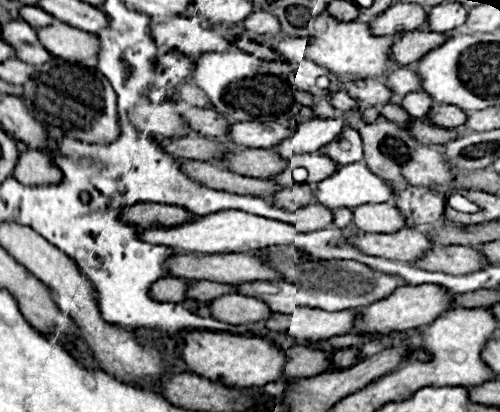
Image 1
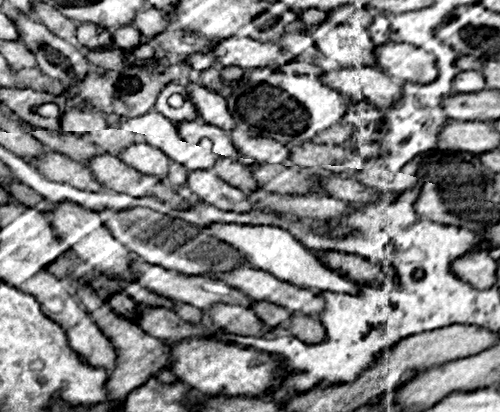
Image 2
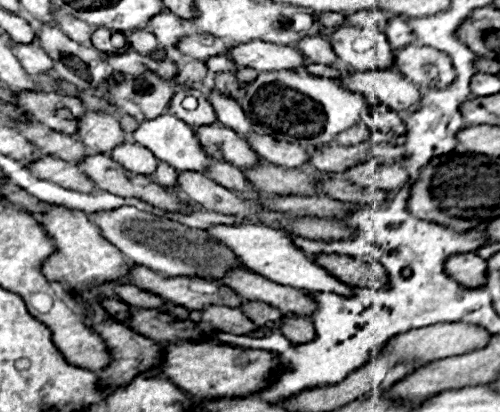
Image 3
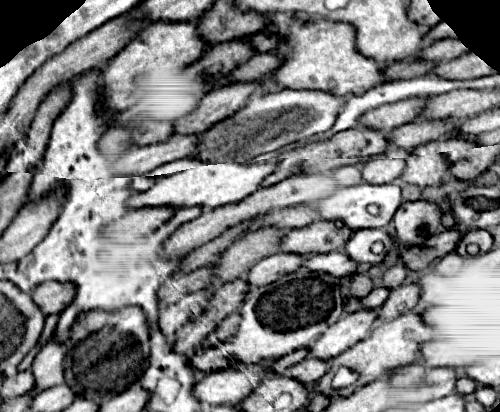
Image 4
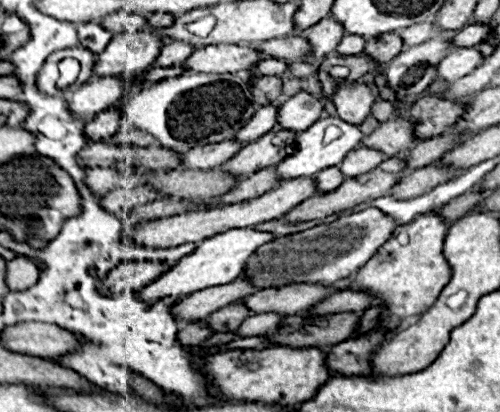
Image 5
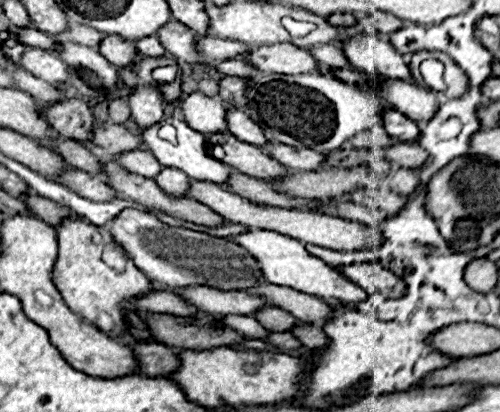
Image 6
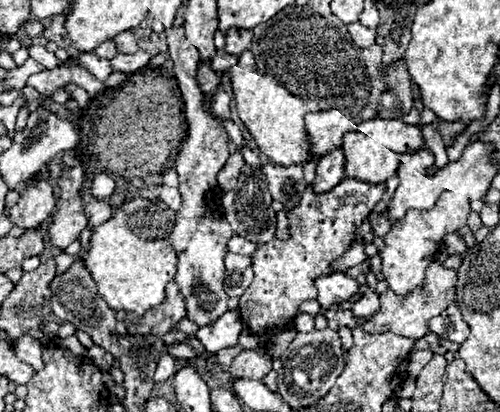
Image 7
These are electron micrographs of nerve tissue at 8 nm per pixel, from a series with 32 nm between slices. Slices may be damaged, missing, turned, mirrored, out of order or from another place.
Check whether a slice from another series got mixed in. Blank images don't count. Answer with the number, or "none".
7

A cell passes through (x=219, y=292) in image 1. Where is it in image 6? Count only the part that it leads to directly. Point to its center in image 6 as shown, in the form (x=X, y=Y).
(x=273, y=320)

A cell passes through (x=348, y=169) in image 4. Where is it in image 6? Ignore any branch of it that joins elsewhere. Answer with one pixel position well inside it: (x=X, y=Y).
(x=173, y=181)

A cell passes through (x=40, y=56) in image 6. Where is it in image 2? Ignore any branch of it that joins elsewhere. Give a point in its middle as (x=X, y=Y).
(x=15, y=53)

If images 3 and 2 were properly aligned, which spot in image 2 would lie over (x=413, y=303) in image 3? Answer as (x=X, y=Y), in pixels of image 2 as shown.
(x=426, y=305)

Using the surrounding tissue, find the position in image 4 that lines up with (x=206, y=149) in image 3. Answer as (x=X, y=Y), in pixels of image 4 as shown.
(x=336, y=222)

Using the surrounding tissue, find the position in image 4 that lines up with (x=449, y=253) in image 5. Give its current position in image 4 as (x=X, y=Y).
(x=359, y=43)

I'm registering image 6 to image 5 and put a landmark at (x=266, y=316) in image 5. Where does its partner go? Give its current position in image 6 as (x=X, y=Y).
(x=233, y=316)

